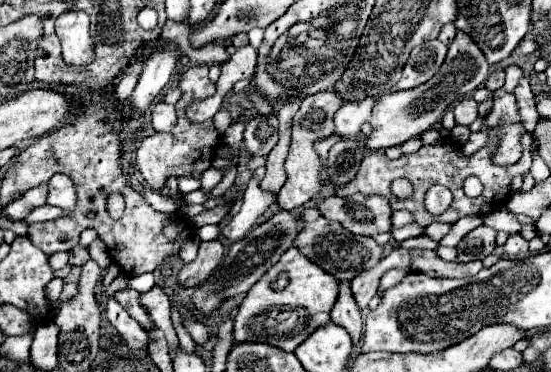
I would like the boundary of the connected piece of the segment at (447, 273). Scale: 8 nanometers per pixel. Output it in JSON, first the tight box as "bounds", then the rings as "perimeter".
{"bounds":[412,251,482,279],"perimeter":[[[416,251],[412,255],[412,271],[426,273],[430,277],[450,277],[450,279],[460,279],[468,275],[476,275],[482,269],[482,261],[472,261],[472,263],[446,263],[436,255],[436,251]]]}

